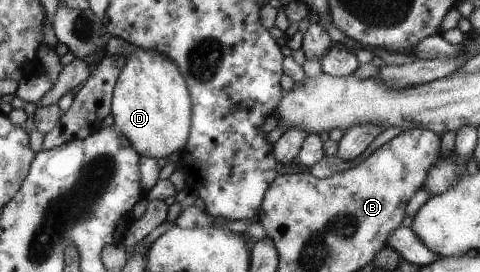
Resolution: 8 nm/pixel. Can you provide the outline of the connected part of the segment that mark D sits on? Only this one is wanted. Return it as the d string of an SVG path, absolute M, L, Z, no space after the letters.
M137 48L126 57L112 93L114 126L141 156L159 159L183 151L192 129L192 95L180 68L155 49Z

